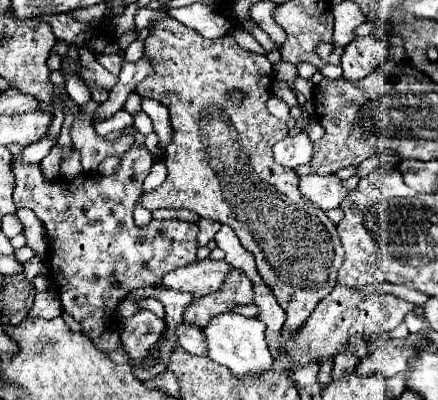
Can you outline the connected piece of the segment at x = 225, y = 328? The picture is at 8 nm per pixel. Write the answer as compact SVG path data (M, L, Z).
M221 313L203 327L203 335L207 341L207 357L219 365L225 365L233 375L241 377L251 371L265 371L271 367L271 353L265 341L265 323L259 319L247 319L237 313Z

